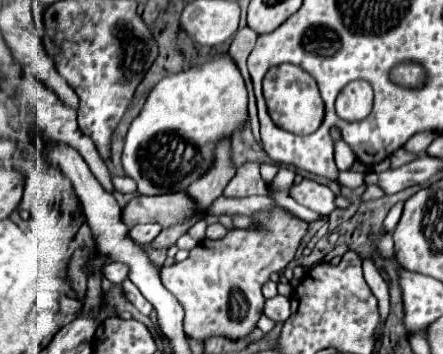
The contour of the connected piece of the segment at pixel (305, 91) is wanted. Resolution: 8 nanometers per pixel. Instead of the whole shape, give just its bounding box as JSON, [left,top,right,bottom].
[263,64,323,134]

